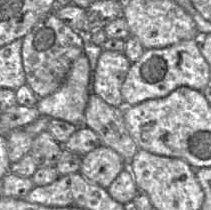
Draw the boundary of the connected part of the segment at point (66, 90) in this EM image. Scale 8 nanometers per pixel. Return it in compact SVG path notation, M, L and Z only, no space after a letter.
M86 54L80 55L61 87L39 99L37 109L41 115L67 121L77 127L84 126L84 114L90 90L90 64Z

